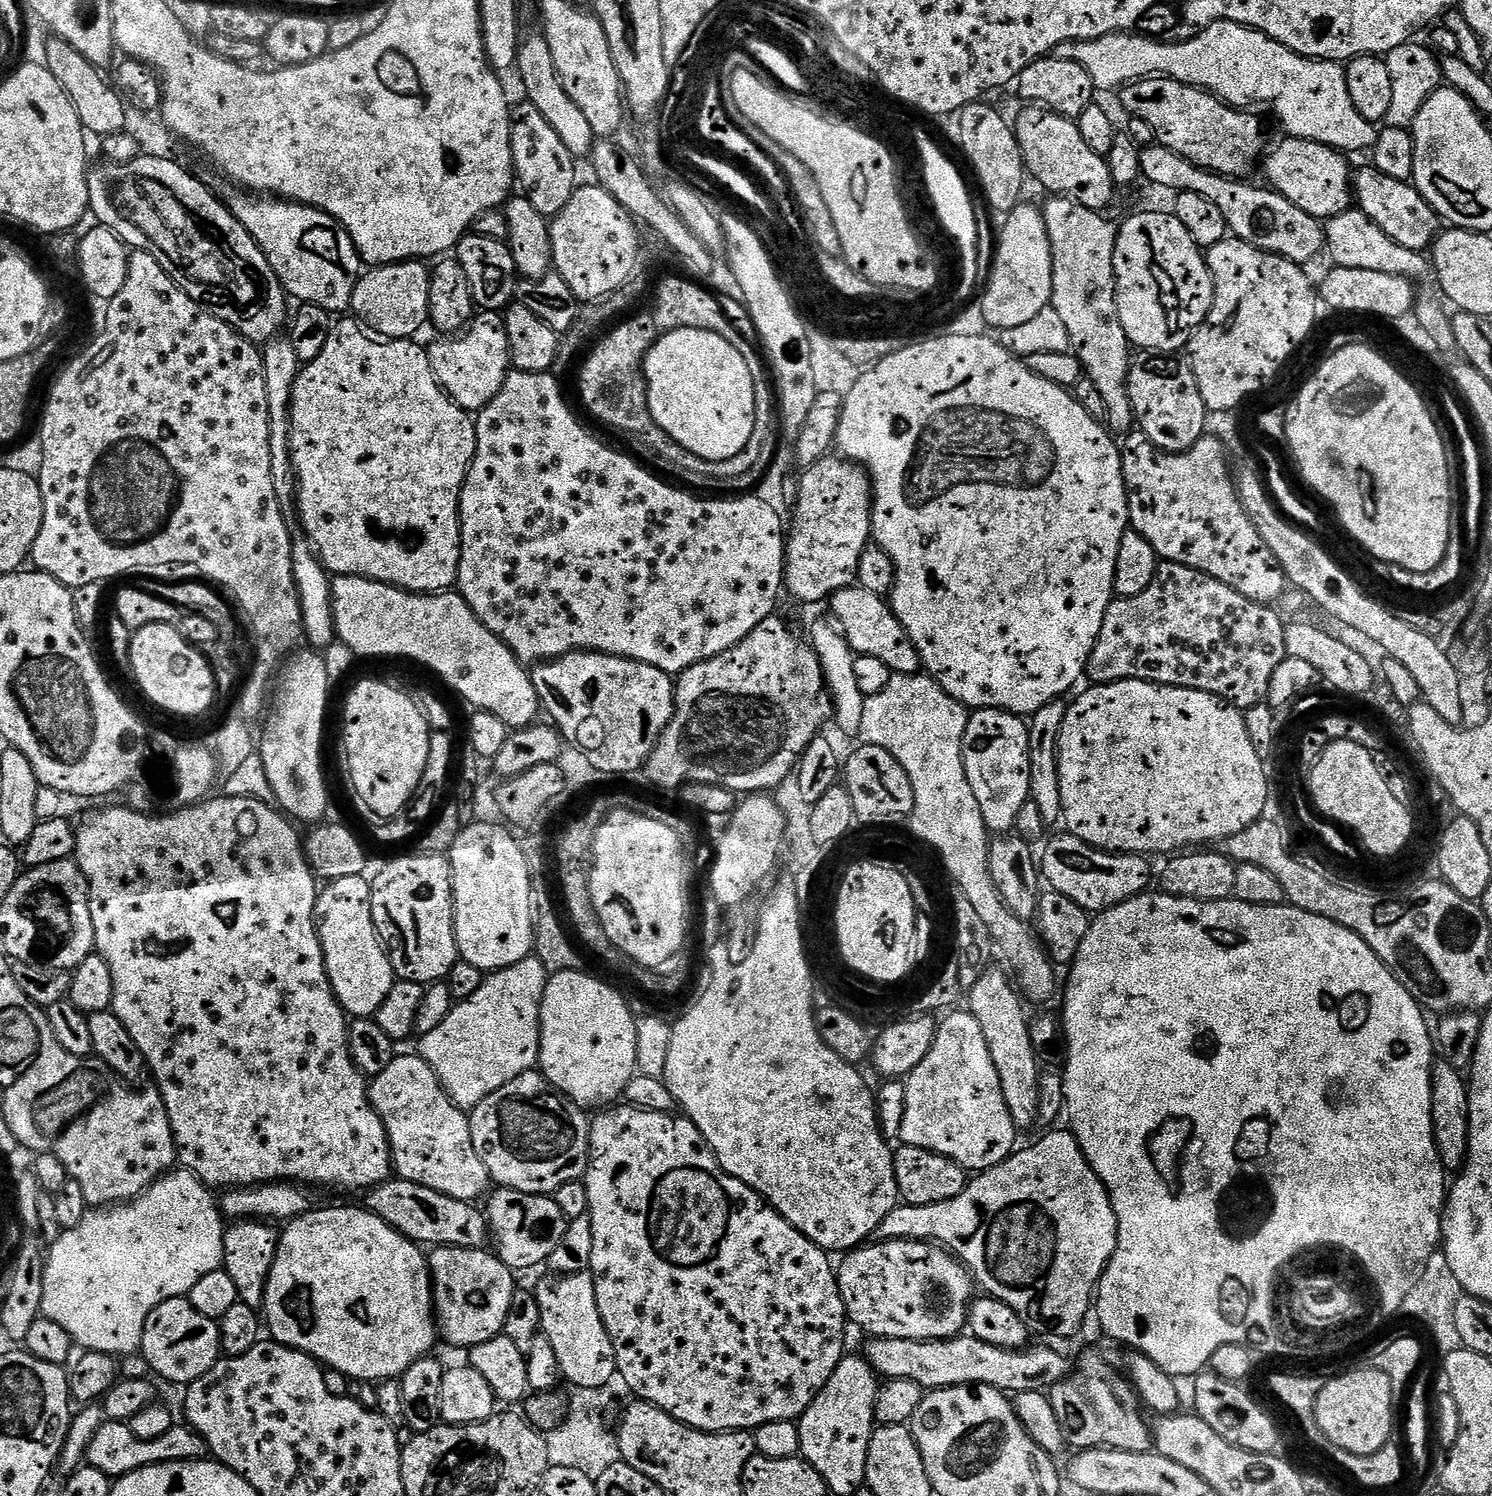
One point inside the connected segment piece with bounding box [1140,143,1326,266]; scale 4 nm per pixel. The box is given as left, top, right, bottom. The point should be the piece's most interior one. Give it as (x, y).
(1262, 217)

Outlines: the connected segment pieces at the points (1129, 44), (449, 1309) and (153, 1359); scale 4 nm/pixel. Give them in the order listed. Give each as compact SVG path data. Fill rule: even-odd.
M1219 20L1189 40L1165 42L1147 34L1132 36L1131 31L1111 32L1102 38L1093 40L1071 40L1056 47L1054 55L1066 58L1066 62L1078 62L1086 74L1094 82L1101 93L1119 90L1126 84L1134 84L1137 80L1149 78L1167 78L1183 84L1193 84L1214 96L1219 96L1225 104L1231 104L1241 110L1251 109L1252 104L1272 104L1272 108L1284 119L1284 128L1289 137L1297 140L1313 140L1326 146L1336 148L1345 154L1352 152L1367 153L1376 145L1378 128L1373 121L1362 118L1358 114L1358 106L1354 106L1354 98L1350 98L1350 90L1346 86L1345 65L1330 60L1309 60L1294 50L1282 46L1274 38L1256 28L1248 28L1245 24L1236 24L1233 20Z
M436 1246L428 1256L428 1266L432 1273L432 1303L434 1319L441 1341L453 1344L456 1348L467 1350L482 1342L490 1342L490 1338L501 1335L504 1331L506 1313L510 1310L510 1302L518 1281L515 1280L513 1269L500 1261L495 1251L484 1248L446 1248Z
M186 1298L162 1302L146 1318L140 1352L153 1373L157 1372L172 1384L187 1386L206 1374L222 1358L220 1325L215 1320L198 1314Z

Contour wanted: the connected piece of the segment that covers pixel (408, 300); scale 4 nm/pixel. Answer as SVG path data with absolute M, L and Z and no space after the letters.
M405 262L376 266L365 271L352 295L351 315L377 337L390 340L415 337L417 335L415 332L430 320L432 278L429 265L426 265L424 262Z

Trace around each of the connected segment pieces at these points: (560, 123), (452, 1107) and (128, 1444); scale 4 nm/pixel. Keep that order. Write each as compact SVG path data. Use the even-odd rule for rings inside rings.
M536 34L529 40L521 39L514 52L514 58L516 58L517 66L520 67L520 80L524 83L525 94L528 95L525 96L527 103L533 104L538 110L538 114L542 114L542 118L546 118L546 122L550 122L550 127L558 134L558 138L562 138L566 150L570 150L572 156L583 158L588 151L591 153L593 151L592 143L597 143L598 140L596 131L590 126L586 114L582 114L582 110L578 110L578 102L574 102L574 98L570 98L570 94L566 94L566 90L558 78L558 70L554 66L550 46L543 35Z
M418 1054L397 1055L382 1074L371 1077L370 1099L384 1123L392 1147L392 1166L399 1179L469 1202L479 1201L479 1196L489 1191L486 1166L468 1139L469 1113L446 1095L434 1070Z
M108 1420L101 1424L94 1434L88 1447L86 1464L87 1467L102 1470L102 1474L109 1478L119 1478L151 1464L169 1464L175 1460L202 1460L208 1455L208 1443L193 1428L174 1426L166 1430L162 1438L143 1440L133 1434L127 1422Z

